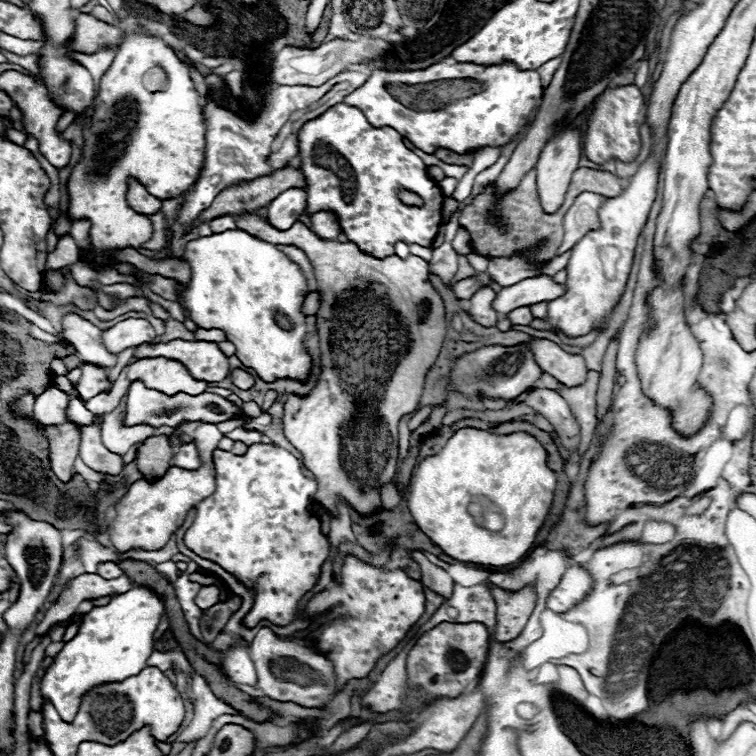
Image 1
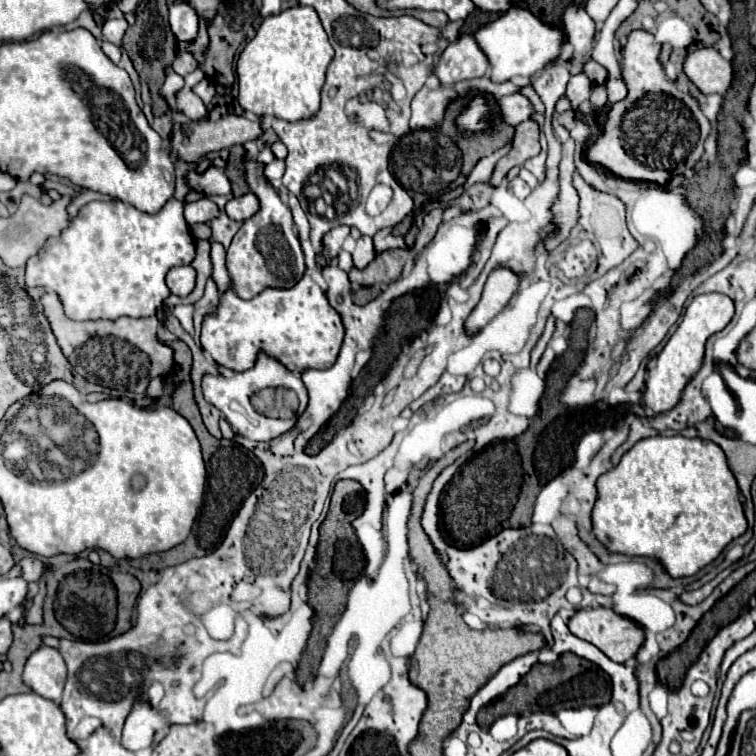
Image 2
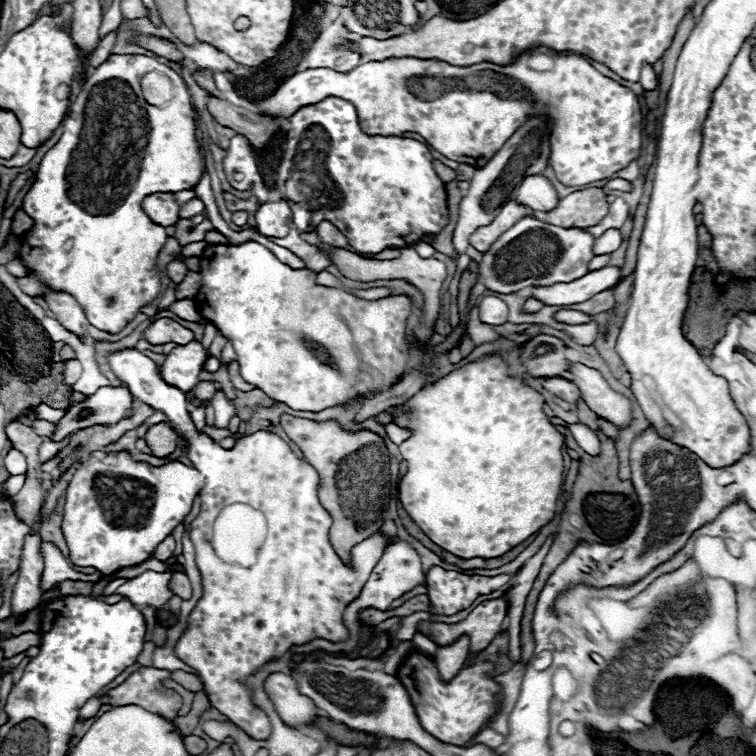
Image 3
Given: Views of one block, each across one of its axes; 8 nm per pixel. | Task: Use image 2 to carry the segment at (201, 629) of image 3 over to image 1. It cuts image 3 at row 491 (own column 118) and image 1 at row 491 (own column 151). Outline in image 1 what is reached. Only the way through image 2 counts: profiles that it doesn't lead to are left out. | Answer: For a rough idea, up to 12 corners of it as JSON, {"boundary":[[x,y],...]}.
{"boundary":[[276,444],[216,448],[184,534],[288,626],[330,542]]}

